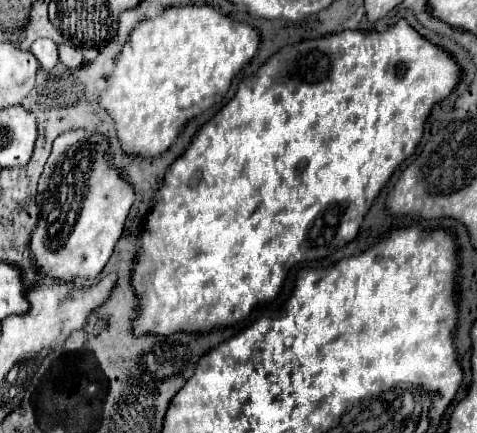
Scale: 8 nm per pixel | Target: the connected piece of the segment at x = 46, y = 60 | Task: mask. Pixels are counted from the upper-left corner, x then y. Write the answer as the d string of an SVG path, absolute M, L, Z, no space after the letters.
M47 38L35 40L33 46L31 46L31 52L39 60L41 68L47 70L47 72L53 70L59 64L59 48L53 40L47 40Z

